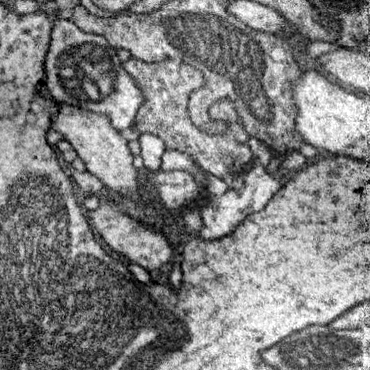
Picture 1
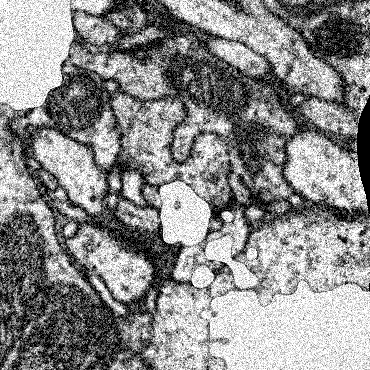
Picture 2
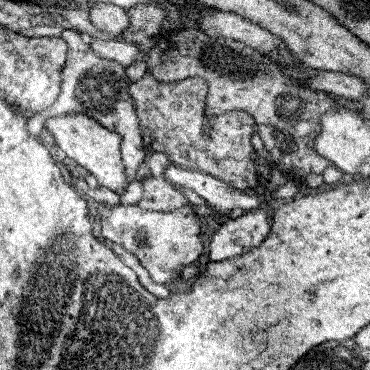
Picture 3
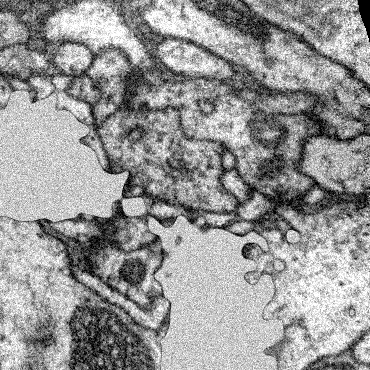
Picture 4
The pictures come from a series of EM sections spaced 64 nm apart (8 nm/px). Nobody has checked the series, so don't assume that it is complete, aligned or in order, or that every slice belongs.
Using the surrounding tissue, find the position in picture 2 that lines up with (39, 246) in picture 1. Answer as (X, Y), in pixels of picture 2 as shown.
(18, 274)

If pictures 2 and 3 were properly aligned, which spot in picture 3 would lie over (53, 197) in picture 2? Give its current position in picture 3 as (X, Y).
(88, 188)

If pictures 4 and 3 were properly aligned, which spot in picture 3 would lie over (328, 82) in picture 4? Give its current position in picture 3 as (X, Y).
(356, 66)

